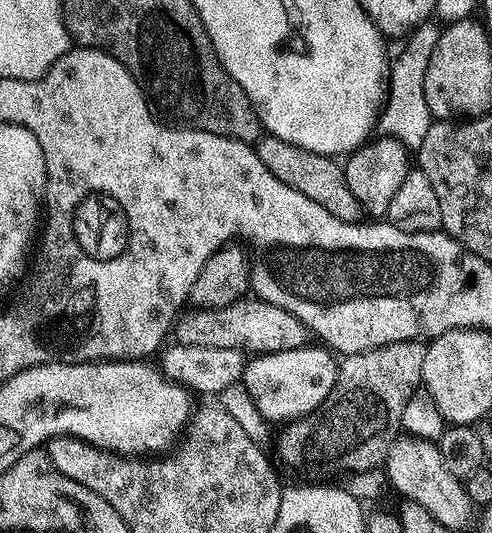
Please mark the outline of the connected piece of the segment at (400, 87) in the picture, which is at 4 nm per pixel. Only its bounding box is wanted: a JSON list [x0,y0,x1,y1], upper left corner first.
[379,20,442,150]

